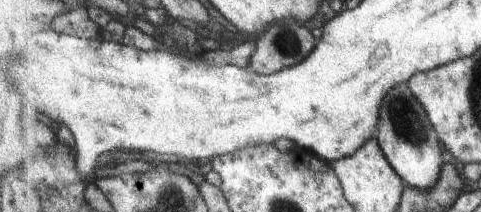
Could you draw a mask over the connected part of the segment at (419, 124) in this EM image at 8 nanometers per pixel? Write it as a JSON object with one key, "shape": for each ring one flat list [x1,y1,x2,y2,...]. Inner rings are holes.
{"shape":[[409,83,399,84,385,94,376,136,389,162,403,178,405,186,429,190,439,184,445,166,445,156,443,156,445,147,436,126,425,110,425,105,421,104,419,98,413,94]]}

